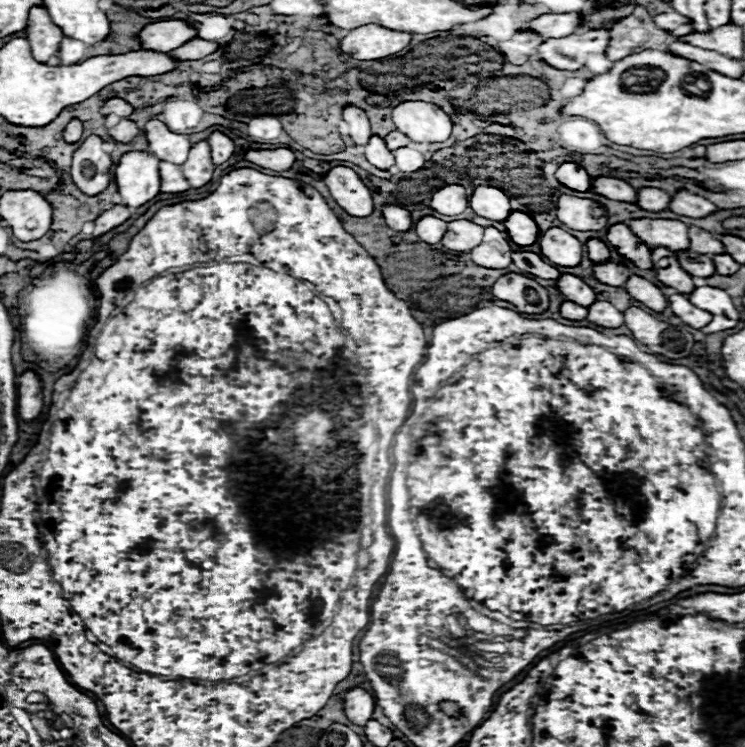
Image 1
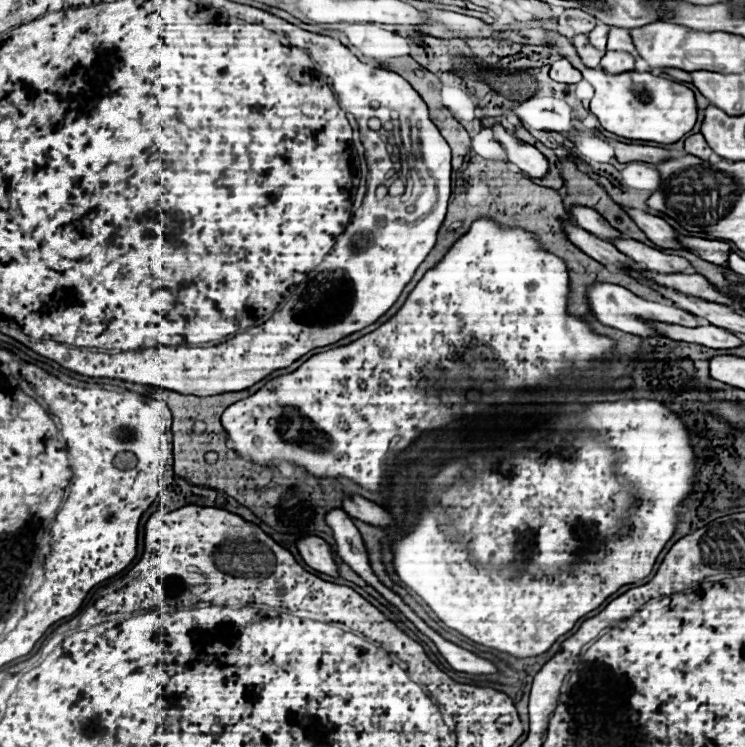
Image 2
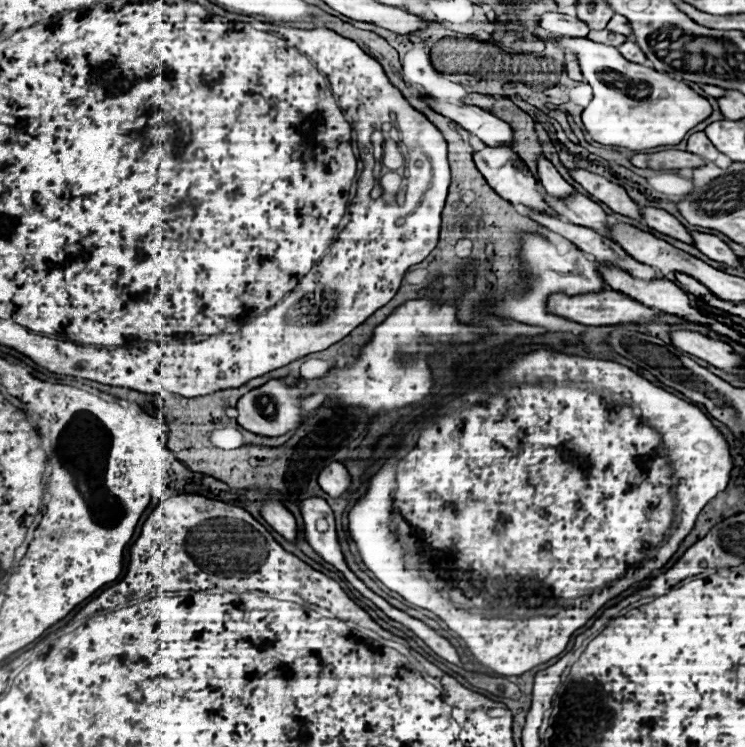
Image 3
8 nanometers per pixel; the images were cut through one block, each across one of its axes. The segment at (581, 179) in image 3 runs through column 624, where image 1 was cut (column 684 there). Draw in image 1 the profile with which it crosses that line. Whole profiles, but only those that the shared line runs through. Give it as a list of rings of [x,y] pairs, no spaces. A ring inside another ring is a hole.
[[[680,190],[670,202],[670,210],[676,214],[682,214],[682,216],[688,216],[688,218],[706,218],[706,216],[714,214],[718,208],[702,196]]]

